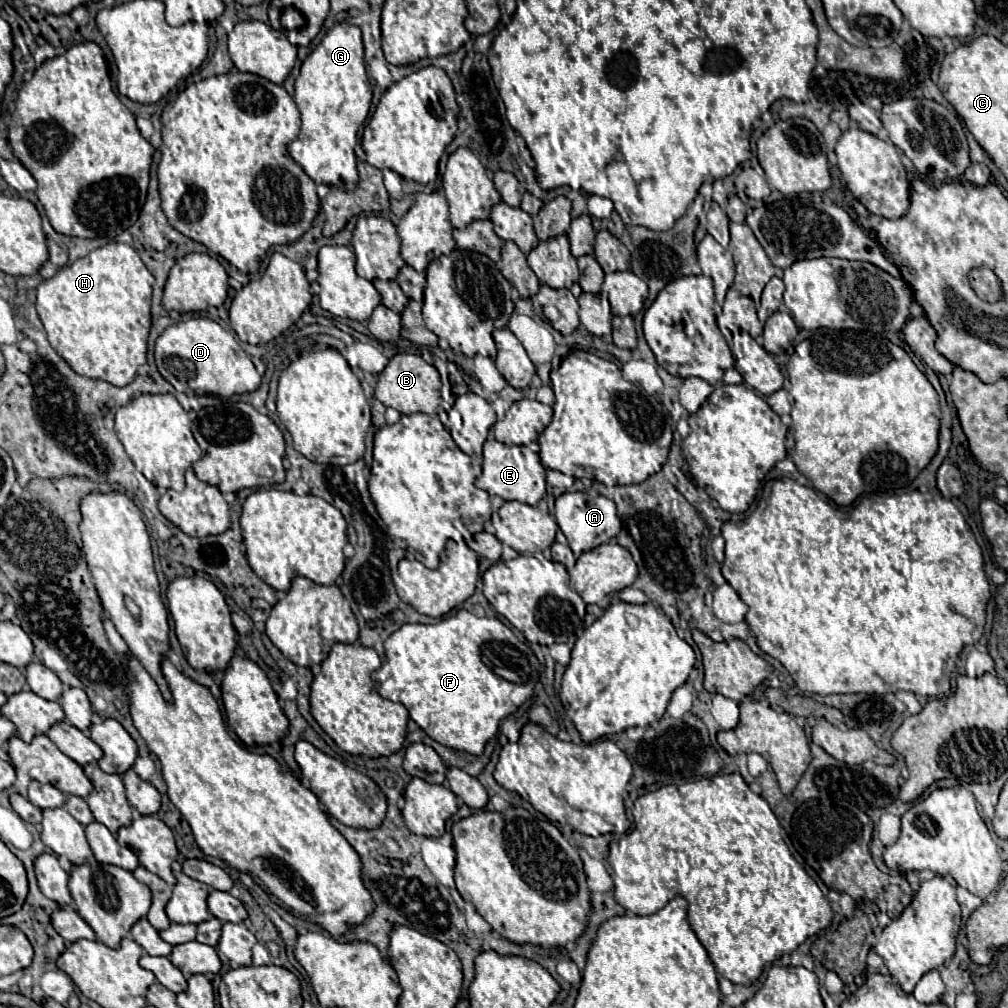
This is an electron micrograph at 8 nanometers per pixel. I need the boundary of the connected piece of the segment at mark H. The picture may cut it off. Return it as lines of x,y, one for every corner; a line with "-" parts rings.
110,243
62,267
52,279
42,281
36,289
36,311
44,323
50,345
78,375
126,387
134,381
138,367
146,363
152,285
154,277
136,251
126,243

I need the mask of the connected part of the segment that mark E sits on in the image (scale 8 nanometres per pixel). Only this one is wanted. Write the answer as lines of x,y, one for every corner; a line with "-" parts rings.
490,435
484,443
482,475
476,479
476,485
490,495
498,495
506,501
538,505
538,501
546,495
546,469
542,467
538,453
532,453
528,447
504,445

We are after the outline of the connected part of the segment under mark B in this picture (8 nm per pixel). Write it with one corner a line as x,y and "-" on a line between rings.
398,353
394,355
384,371
378,377
376,383
376,399
382,401
386,407
394,407
402,415
410,413
426,413
426,415
438,415
440,409
440,375
434,365
428,365
420,355
408,355

